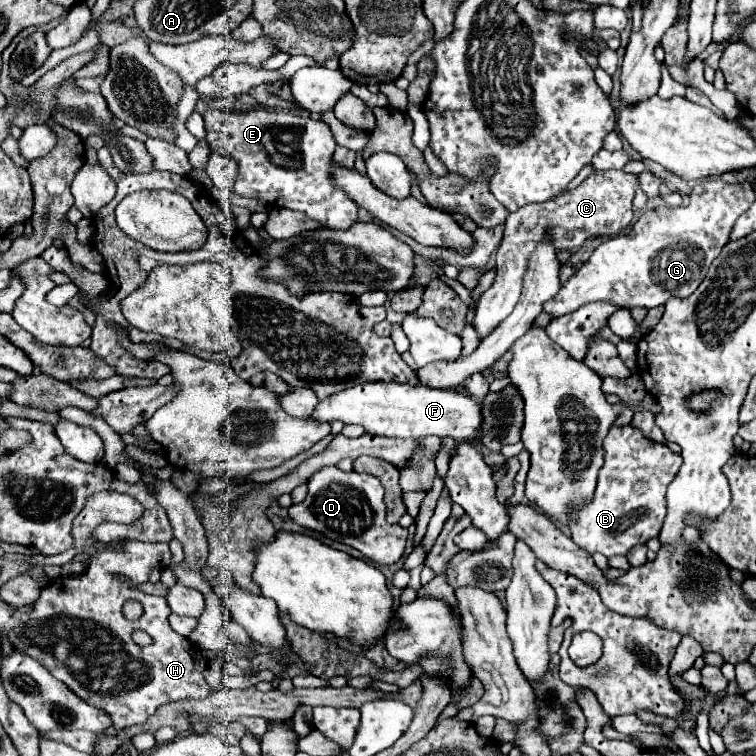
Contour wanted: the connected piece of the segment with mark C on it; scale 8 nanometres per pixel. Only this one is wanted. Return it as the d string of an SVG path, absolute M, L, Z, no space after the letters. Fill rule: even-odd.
M596 171L588 175L582 185L574 191L568 191L556 199L544 203L530 203L520 211L514 211L506 219L504 239L496 253L496 281L494 285L480 297L476 305L474 327L478 339L488 337L516 307L522 291L522 277L528 265L528 255L536 249L536 243L544 237L544 233L552 235L554 247L562 249L578 249L586 239L594 235L612 235L624 231L632 221L632 199L636 191L638 179L636 175L628 175L624 171Z

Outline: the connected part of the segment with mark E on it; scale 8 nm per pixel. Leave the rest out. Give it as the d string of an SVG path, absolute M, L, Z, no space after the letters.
M250 109L250 111L206 111L206 143L212 153L220 153L230 157L236 167L236 193L242 197L254 197L266 201L270 207L286 207L294 211L306 213L310 219L320 221L328 229L346 231L358 221L358 205L338 189L330 179L332 153L336 143L332 139L332 131L324 121L314 121L310 117L298 117L294 113L284 111L266 111L266 109Z

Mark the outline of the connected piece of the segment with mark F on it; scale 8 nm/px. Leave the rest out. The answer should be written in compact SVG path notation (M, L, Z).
M358 383L328 399L322 399L312 413L320 421L344 421L362 425L366 433L382 437L412 437L422 439L428 435L452 437L454 441L482 439L482 403L454 391L430 389L426 385L398 385L398 383Z

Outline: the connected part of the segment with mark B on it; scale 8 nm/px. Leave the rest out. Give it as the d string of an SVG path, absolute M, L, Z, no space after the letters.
M632 425L612 427L602 445L604 445L604 465L598 473L596 491L584 507L570 511L568 527L572 531L572 541L588 553L602 553L606 557L626 555L632 547L646 545L652 537L660 533L660 527L666 517L666 489L670 481L678 475L682 459L678 453L672 453L666 445L646 439L642 431Z

